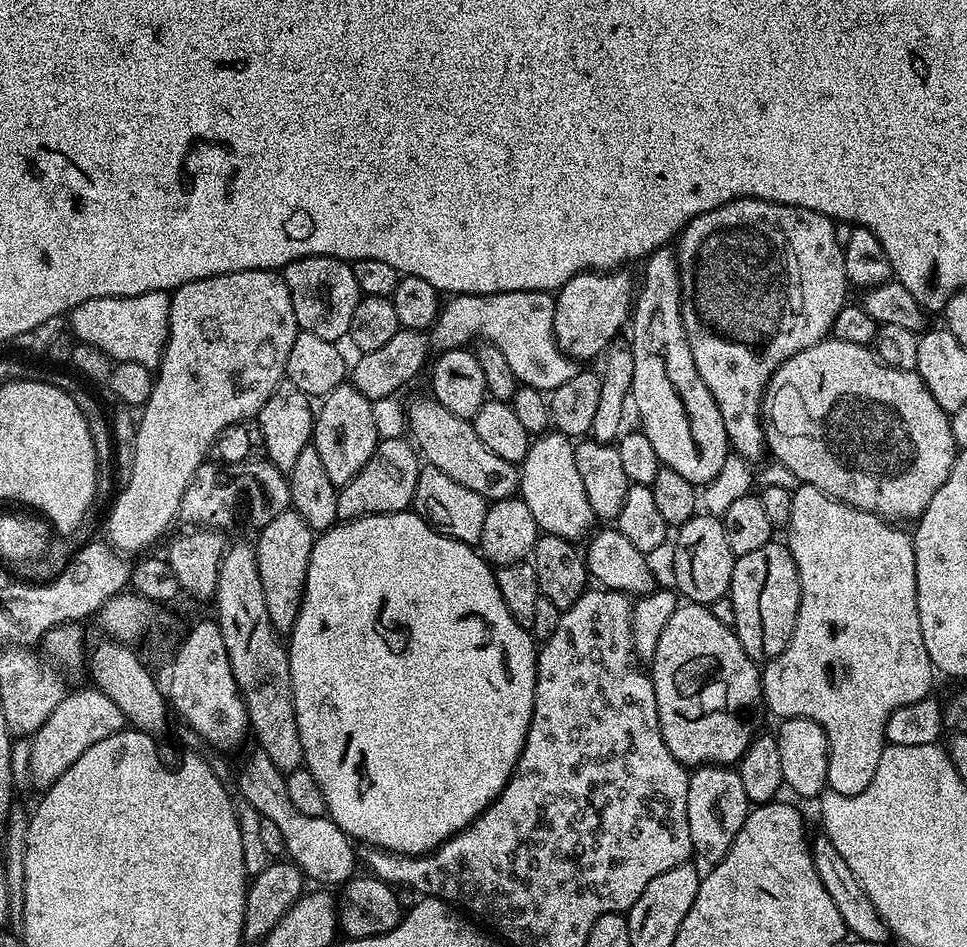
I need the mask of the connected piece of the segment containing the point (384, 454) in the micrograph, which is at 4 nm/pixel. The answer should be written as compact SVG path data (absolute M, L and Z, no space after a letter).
M392 436L381 439L376 445L374 454L370 454L370 462L350 478L337 491L337 521L357 520L363 516L377 516L387 512L406 512L412 508L414 490L418 486L418 474L422 467L421 457L417 449L407 439L399 440Z

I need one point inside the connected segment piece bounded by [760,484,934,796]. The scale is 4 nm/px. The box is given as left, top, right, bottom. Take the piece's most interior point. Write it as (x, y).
(856, 656)

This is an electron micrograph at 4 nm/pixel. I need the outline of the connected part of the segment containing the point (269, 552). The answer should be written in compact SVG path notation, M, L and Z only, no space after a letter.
M291 510L278 514L274 522L270 522L265 528L259 529L260 537L254 540L256 560L258 566L258 578L262 580L262 598L266 600L266 614L270 616L270 622L276 628L277 633L291 633L296 625L296 619L300 613L300 600L304 597L304 583L306 582L306 570L312 553L312 541L314 533L297 512Z

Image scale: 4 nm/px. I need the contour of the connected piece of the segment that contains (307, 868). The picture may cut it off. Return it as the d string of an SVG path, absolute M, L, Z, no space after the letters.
M252 750L240 768L240 792L245 802L256 811L257 817L270 818L270 822L275 822L278 830L282 830L287 859L300 867L300 871L311 883L312 880L316 883L313 885L344 885L352 879L358 868L358 852L352 837L344 833L333 820L329 820L327 815L311 816L295 808L286 791L287 781L287 775L278 771L274 762L270 762L270 758L266 758L266 754L259 750Z

